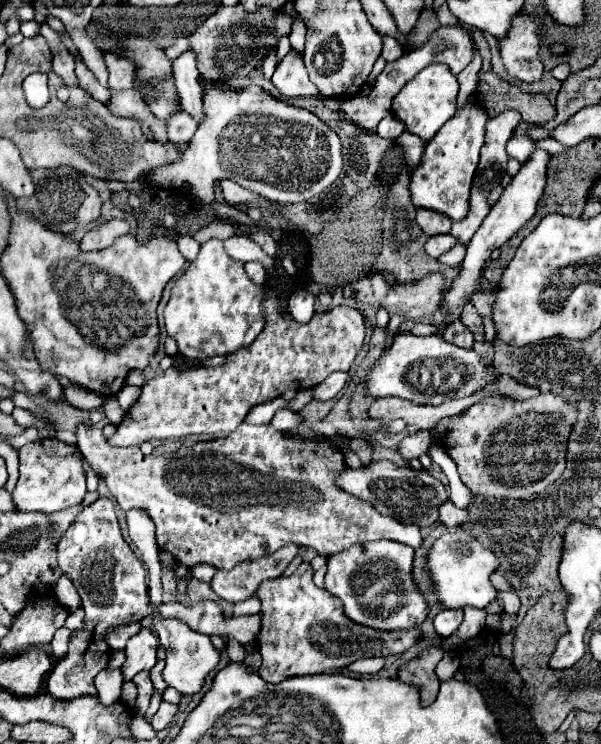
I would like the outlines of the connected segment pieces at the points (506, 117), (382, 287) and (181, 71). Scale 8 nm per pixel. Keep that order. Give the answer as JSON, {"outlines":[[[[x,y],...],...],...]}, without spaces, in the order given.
{"outlines":[[[[504,111],[496,117],[492,117],[486,125],[486,141],[482,145],[482,151],[480,151],[480,163],[478,163],[478,169],[476,169],[476,175],[474,175],[474,183],[472,183],[472,195],[470,195],[470,213],[464,221],[458,221],[452,225],[450,229],[450,235],[458,239],[458,243],[462,245],[468,245],[468,241],[472,239],[472,235],[476,233],[476,229],[480,227],[480,223],[484,221],[484,217],[488,215],[490,207],[486,203],[486,197],[488,197],[488,191],[498,187],[500,185],[500,179],[506,175],[506,163],[508,163],[508,153],[506,153],[506,143],[508,139],[512,137],[514,129],[518,127],[520,123],[520,113],[518,111]]],[[[375,273],[368,275],[368,277],[362,277],[362,279],[354,281],[354,283],[344,285],[344,297],[356,299],[356,301],[366,301],[366,303],[376,303],[376,305],[382,305],[388,311],[390,325],[388,325],[388,337],[386,337],[386,343],[384,343],[384,349],[388,349],[388,345],[394,341],[394,333],[396,333],[398,325],[404,319],[426,317],[426,315],[432,315],[432,313],[436,313],[440,309],[440,301],[444,299],[446,289],[448,289],[446,279],[440,273],[436,273],[436,275],[432,273],[432,275],[424,277],[422,281],[408,283],[408,285],[388,285],[380,273]]],[[[192,51],[182,53],[174,61],[174,77],[176,87],[180,91],[180,103],[182,109],[192,115],[198,123],[204,121],[206,113],[202,109],[202,85],[198,81],[198,69],[196,69],[196,55]]]]}

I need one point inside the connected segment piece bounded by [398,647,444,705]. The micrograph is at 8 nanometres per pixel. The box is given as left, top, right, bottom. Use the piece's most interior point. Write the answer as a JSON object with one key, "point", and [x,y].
{"point":[420,671]}

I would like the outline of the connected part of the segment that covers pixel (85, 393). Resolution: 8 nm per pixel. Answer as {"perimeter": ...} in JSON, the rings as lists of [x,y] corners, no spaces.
{"perimeter":[[[78,386],[63,387],[63,393],[67,401],[74,407],[84,410],[94,410],[101,407],[106,397],[98,395]]]}

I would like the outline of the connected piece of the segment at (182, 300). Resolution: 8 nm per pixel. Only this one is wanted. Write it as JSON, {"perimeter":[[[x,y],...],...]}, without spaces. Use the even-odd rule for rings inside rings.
{"perimeter":[[[210,239],[200,247],[198,257],[176,279],[176,283],[172,287],[172,297],[168,301],[168,309],[164,309],[166,331],[172,339],[176,339],[180,353],[188,359],[208,359],[208,357],[216,357],[216,355],[226,357],[228,353],[248,347],[258,337],[258,333],[264,329],[264,309],[262,309],[264,297],[266,297],[266,289],[262,285],[254,285],[246,277],[242,263],[228,257],[222,241]]]}

